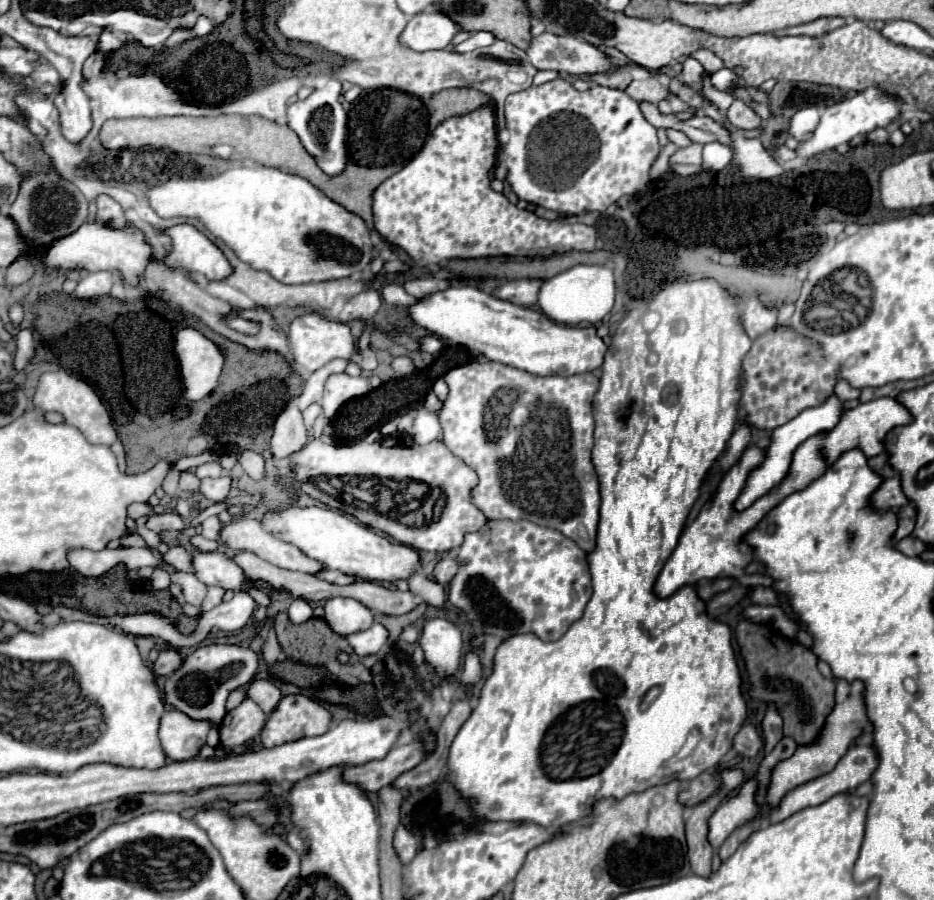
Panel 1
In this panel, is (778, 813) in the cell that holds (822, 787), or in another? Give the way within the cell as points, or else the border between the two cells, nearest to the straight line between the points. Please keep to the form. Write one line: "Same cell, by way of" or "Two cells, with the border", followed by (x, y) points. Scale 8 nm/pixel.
Same cell, by way of (798, 799)

